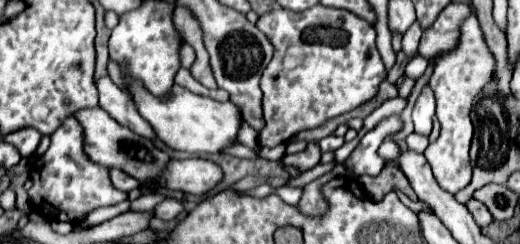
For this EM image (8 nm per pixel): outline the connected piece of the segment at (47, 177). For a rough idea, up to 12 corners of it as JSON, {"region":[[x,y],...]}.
{"region":[[74,116],[34,160],[28,194],[40,216],[78,222],[126,200],[84,152]]}

